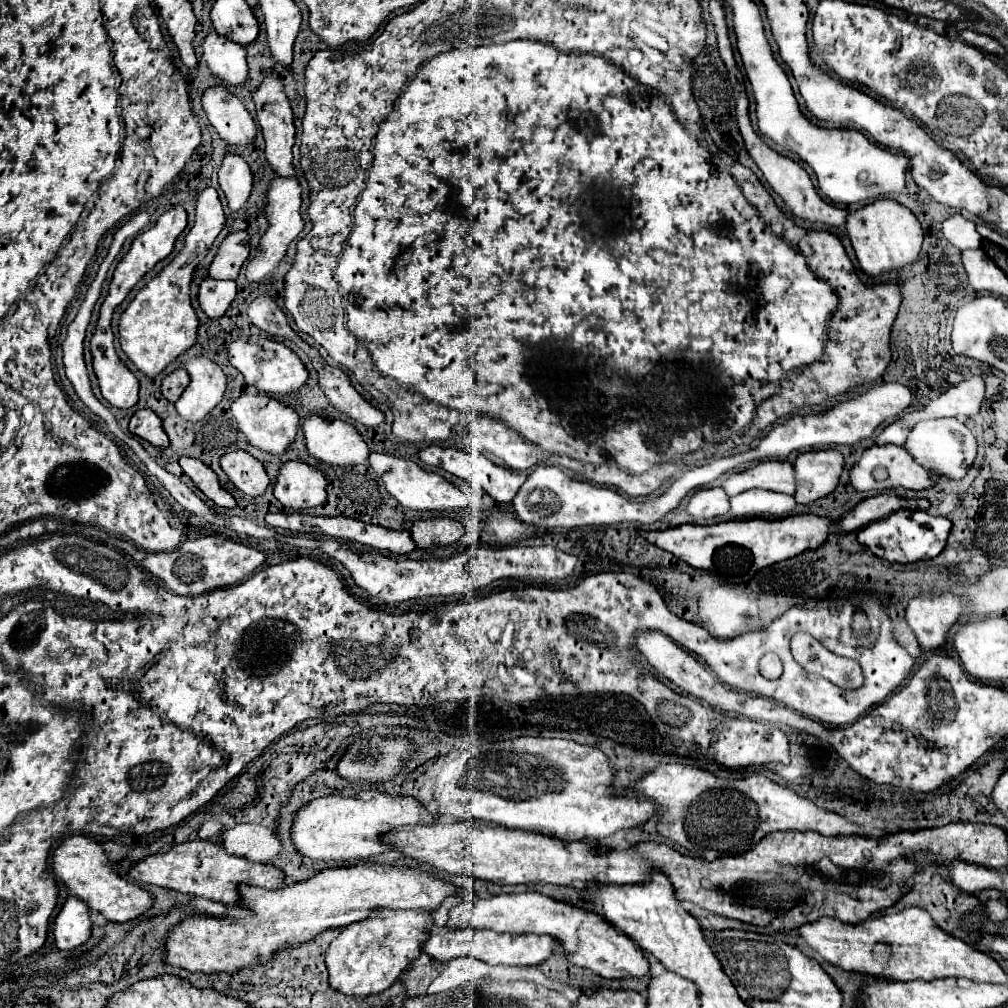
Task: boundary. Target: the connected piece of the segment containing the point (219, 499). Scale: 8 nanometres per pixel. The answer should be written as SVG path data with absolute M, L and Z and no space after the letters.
M180 457L180 467L210 501L214 501L220 507L228 507L228 509L236 507L234 497L226 489L220 487L216 473L208 465L204 465L200 459Z

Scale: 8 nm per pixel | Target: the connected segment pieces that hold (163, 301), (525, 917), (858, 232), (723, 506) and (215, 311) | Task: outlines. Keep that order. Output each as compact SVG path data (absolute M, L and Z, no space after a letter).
M206 187L196 201L196 221L184 239L184 249L130 301L120 317L120 347L126 357L148 377L160 375L168 363L188 351L196 341L198 317L190 303L190 281L196 265L206 257L208 247L224 227L224 211L214 187Z
M520 893L520 895L496 895L492 899L478 899L460 903L450 911L448 927L480 927L494 929L498 933L538 933L552 935L562 945L564 955L578 967L590 969L604 979L626 979L644 977L650 973L648 959L642 949L610 925L602 915L586 909L568 905L564 901L554 901L542 893Z
M876 199L864 205L862 209L848 213L846 229L856 251L856 257L860 261L860 267L870 277L914 263L924 239L922 227L914 213L892 199Z
M722 487L700 489L688 501L688 513L696 519L712 519L722 517L730 511L730 499Z
M206 277L200 283L198 301L200 301L202 311L210 319L222 317L226 313L226 309L230 307L234 297L236 297L236 283L234 281L218 281L218 279Z

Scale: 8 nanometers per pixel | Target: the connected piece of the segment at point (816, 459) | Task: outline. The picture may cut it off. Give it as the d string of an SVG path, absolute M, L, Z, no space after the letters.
M820 449L800 453L794 461L796 469L796 501L812 503L830 495L844 469L844 457L836 449Z

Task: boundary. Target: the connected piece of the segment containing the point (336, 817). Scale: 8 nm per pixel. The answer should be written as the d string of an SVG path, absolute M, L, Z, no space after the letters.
M328 795L316 801L310 801L296 815L296 823L292 827L292 841L298 851L310 859L344 859L344 861L360 861L386 851L392 851L392 845L382 841L384 835L392 833L402 825L430 825L440 815L432 815L418 799L414 797L394 797L394 795L374 795L364 801L358 797L338 797Z

